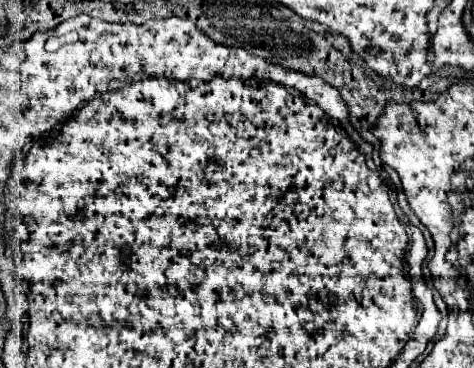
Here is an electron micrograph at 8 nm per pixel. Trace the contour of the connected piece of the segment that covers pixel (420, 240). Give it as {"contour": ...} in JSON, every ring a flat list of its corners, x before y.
{"contour":[[415,230,411,235,412,245,408,249,408,265,422,265,428,249,424,237,420,237,420,230]]}

